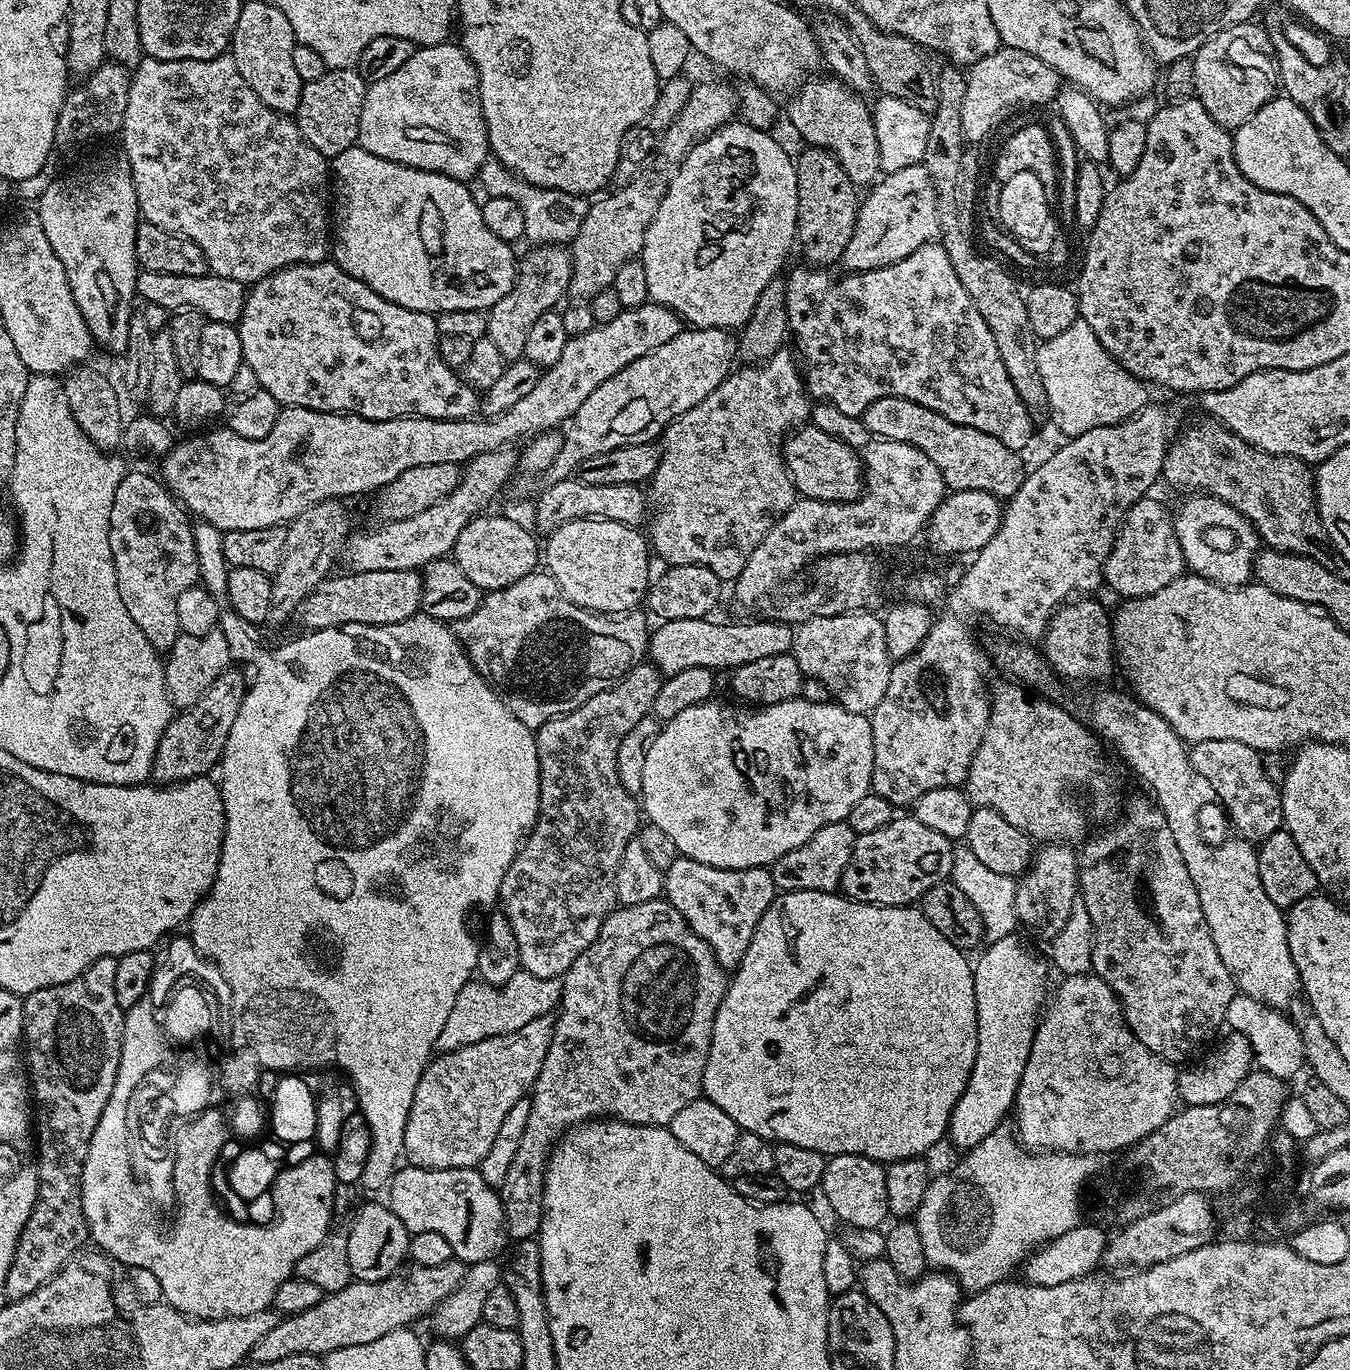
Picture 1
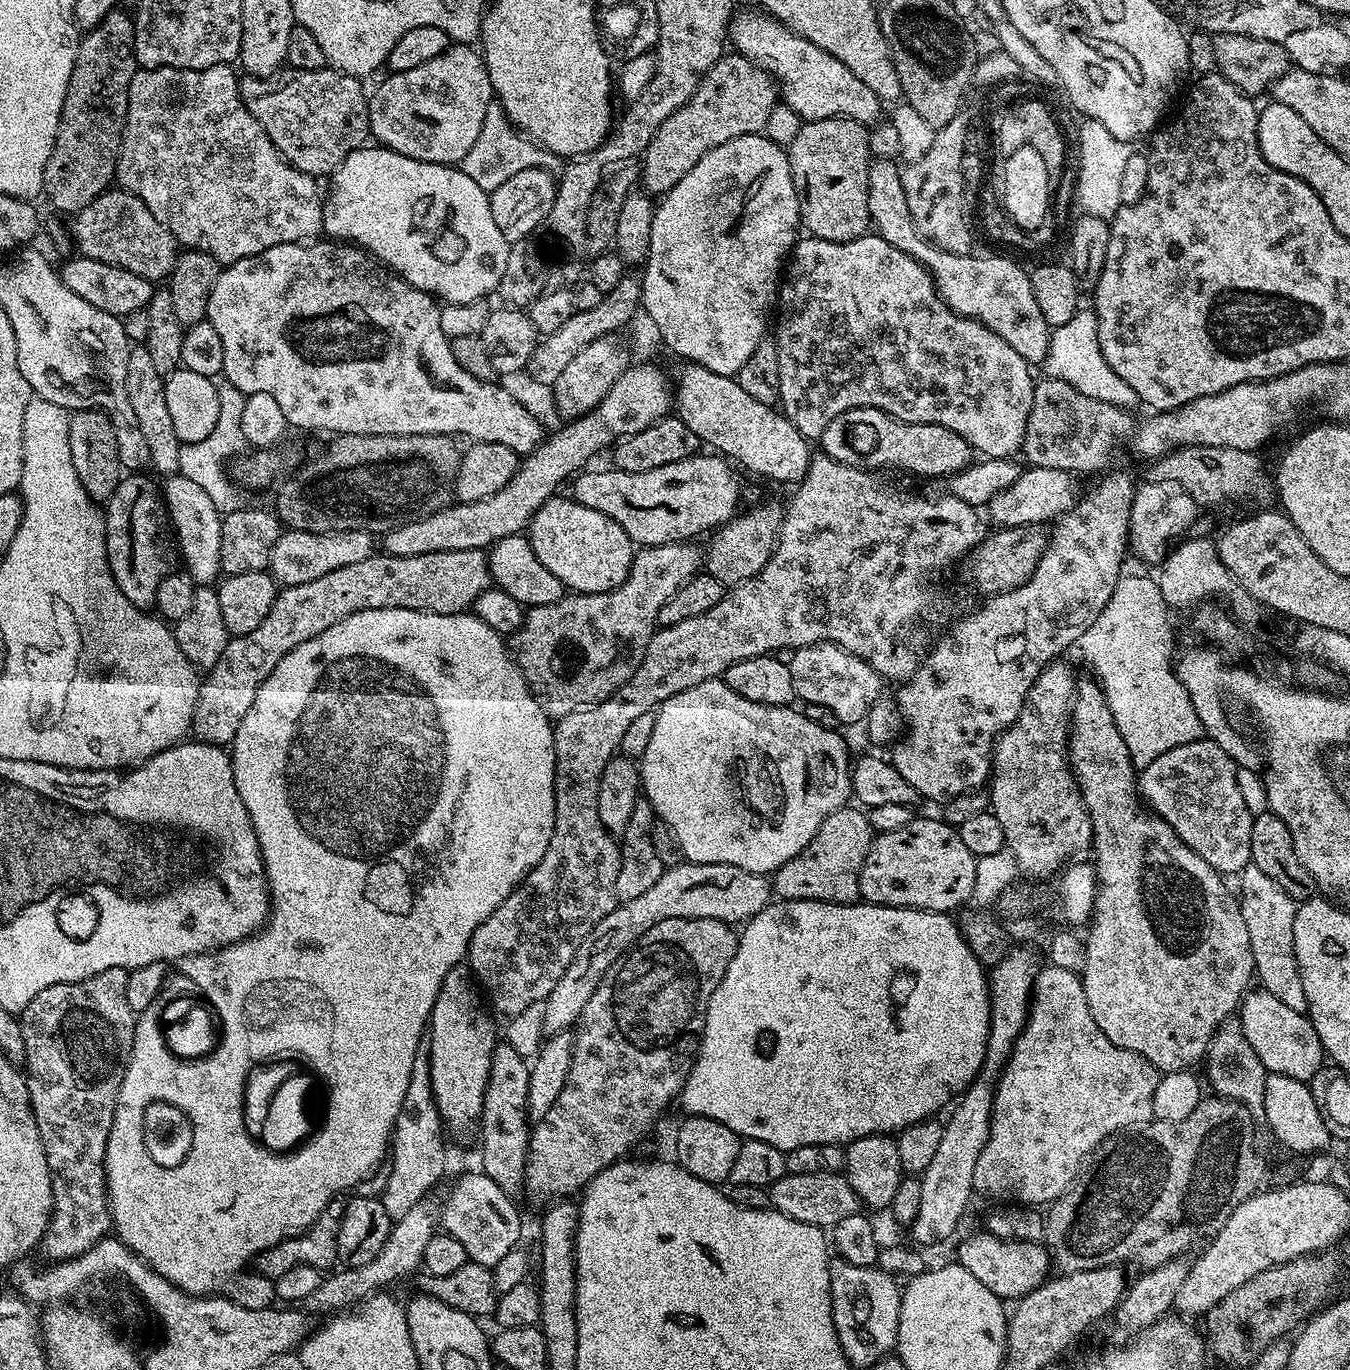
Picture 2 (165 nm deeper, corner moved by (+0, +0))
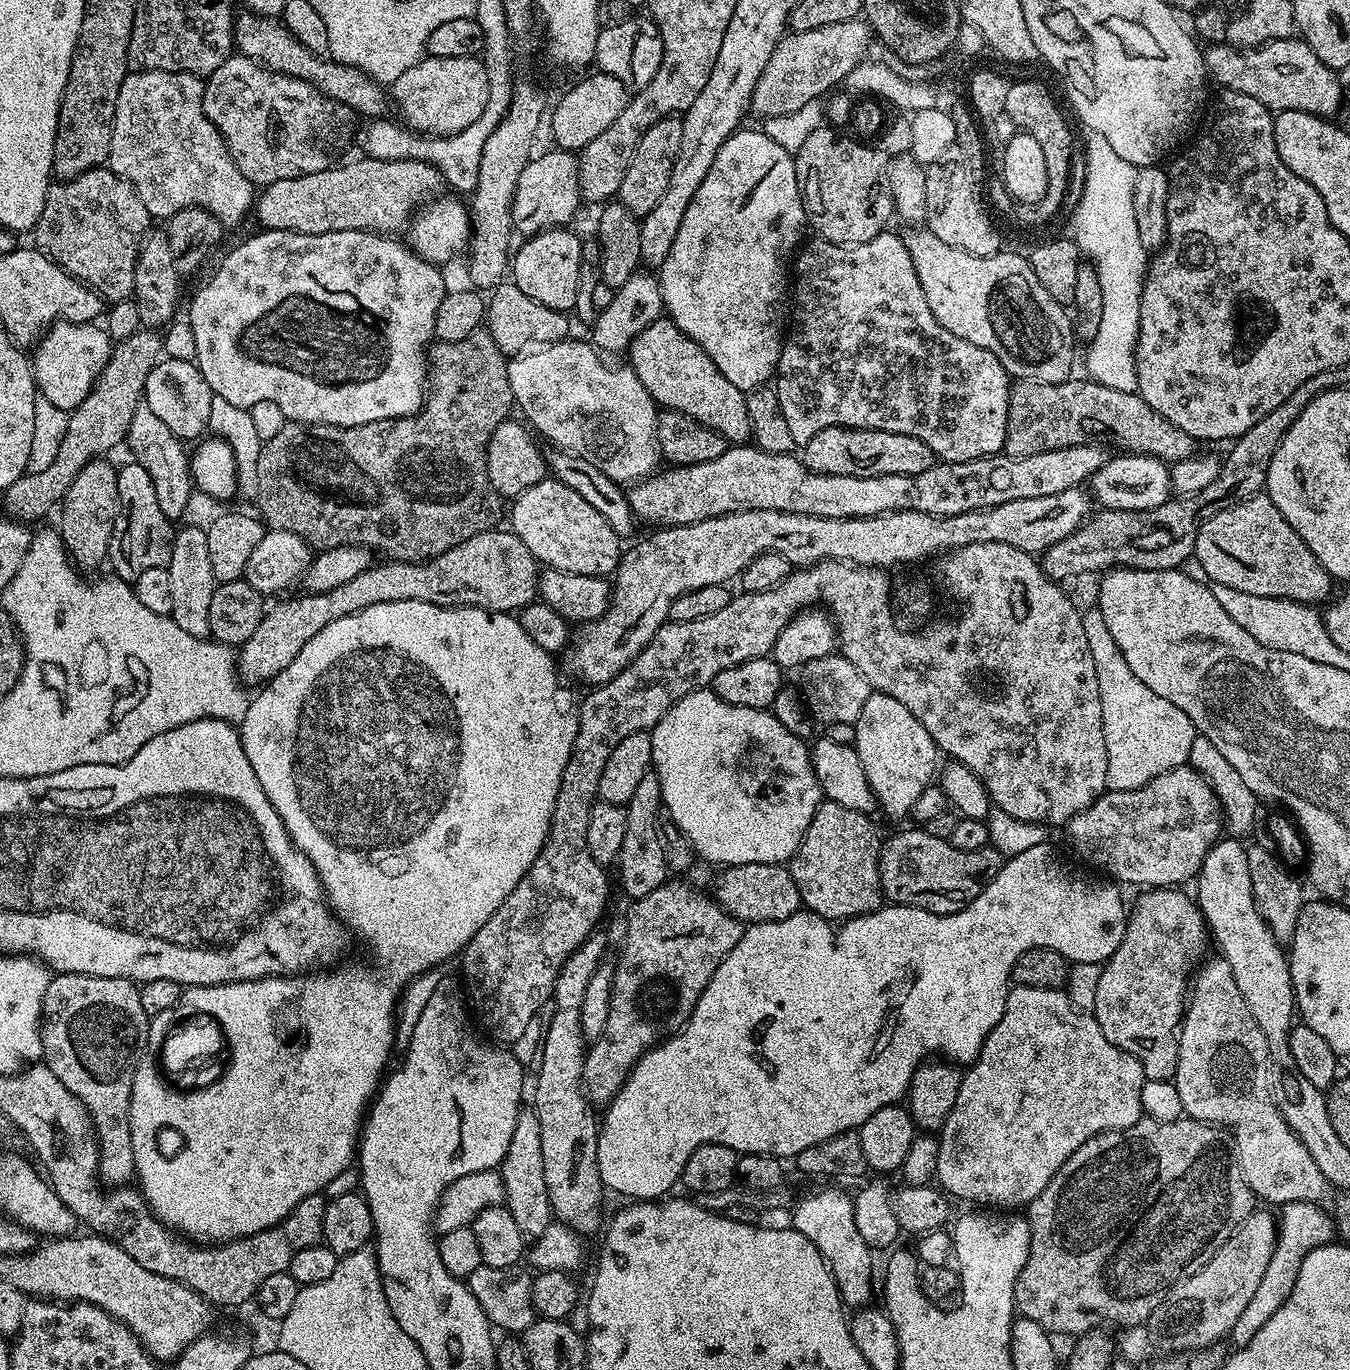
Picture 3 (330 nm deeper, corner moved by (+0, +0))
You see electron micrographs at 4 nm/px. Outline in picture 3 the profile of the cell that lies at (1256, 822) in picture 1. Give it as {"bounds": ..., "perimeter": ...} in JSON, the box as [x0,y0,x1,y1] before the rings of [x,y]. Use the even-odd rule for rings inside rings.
{"bounds":[1066,764,1224,888],"perimeter":[[[1185,764],[1156,776],[1140,789],[1133,791],[1105,791],[1090,807],[1087,807],[1084,811],[1080,811],[1074,818],[1068,821],[1066,831],[1068,831],[1068,840],[1073,850],[1084,861],[1094,866],[1100,866],[1105,871],[1103,873],[1111,879],[1126,886],[1127,884],[1136,884],[1138,888],[1177,887],[1184,885],[1183,883],[1186,881],[1189,883],[1199,875],[1205,856],[1216,845],[1216,841],[1221,839],[1222,833],[1224,832],[1224,814],[1220,798],[1217,796],[1216,791],[1212,789],[1209,779],[1197,773],[1190,765]]]}

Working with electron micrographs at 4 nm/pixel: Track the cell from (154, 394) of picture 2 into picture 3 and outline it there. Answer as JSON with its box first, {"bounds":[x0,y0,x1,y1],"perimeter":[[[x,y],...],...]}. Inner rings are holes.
{"bounds":[126,402,194,521],"perimeter":[[[142,402],[131,419],[126,444],[132,450],[131,459],[140,464],[146,474],[150,474],[154,491],[158,493],[158,507],[162,514],[166,514],[170,521],[179,521],[179,516],[187,510],[188,503],[192,500],[192,492],[194,493],[190,456],[187,451],[184,453],[183,441],[174,435],[168,425],[158,418],[145,402]]]}

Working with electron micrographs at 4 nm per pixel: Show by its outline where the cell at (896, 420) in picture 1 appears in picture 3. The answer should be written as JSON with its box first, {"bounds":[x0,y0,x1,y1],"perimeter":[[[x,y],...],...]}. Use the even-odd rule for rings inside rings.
{"bounds":[802,426,938,476],"perimeter":[[[838,426],[818,430],[818,434],[814,434],[814,438],[802,446],[802,459],[805,466],[818,474],[842,476],[917,476],[922,474],[922,470],[930,470],[930,466],[938,460],[926,442],[910,434]]]}

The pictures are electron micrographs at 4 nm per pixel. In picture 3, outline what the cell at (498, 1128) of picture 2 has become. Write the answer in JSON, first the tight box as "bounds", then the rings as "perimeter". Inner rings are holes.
{"bounds":[499,1110,554,1241],"perimeter":[[[522,1110],[514,1122],[514,1134],[510,1137],[510,1146],[499,1166],[502,1186],[505,1187],[504,1201],[508,1213],[514,1218],[518,1230],[525,1241],[536,1240],[545,1233],[546,1226],[554,1223],[550,1196],[546,1190],[546,1178],[542,1174],[542,1126],[535,1111]]]}

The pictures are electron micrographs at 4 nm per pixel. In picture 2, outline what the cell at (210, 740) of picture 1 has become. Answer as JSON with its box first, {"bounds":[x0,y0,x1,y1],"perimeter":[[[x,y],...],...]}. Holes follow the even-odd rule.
{"bounds":[191,548,492,746],"perimeter":[[[475,548],[474,550],[446,550],[438,554],[414,554],[410,558],[389,556],[387,554],[373,554],[370,558],[362,558],[362,562],[354,562],[351,566],[342,566],[342,570],[330,570],[330,574],[322,574],[322,578],[314,578],[314,582],[302,582],[302,586],[290,586],[289,588],[281,587],[279,591],[277,591],[274,606],[270,606],[270,614],[266,614],[266,618],[262,618],[262,623],[260,623],[256,629],[250,630],[250,634],[231,637],[226,646],[226,650],[222,650],[222,658],[218,658],[218,662],[214,662],[214,666],[207,669],[206,675],[203,677],[200,686],[198,702],[194,706],[191,735],[195,737],[197,741],[205,744],[219,744],[221,746],[231,745],[232,739],[238,734],[238,726],[242,726],[242,718],[246,718],[246,710],[250,710],[250,706],[254,706],[254,698],[258,694],[262,682],[266,682],[266,678],[270,678],[274,666],[278,666],[278,662],[282,662],[282,658],[286,658],[286,654],[290,654],[290,650],[294,650],[294,646],[298,646],[302,642],[306,642],[318,634],[322,634],[322,630],[330,630],[330,626],[334,626],[334,622],[342,622],[342,618],[346,618],[355,612],[361,612],[362,610],[382,610],[383,608],[405,608],[406,610],[418,610],[419,612],[433,612],[434,614],[458,616],[467,613],[469,609],[475,605],[476,599],[478,599],[491,584],[492,575],[488,569],[488,552],[482,548]]]}

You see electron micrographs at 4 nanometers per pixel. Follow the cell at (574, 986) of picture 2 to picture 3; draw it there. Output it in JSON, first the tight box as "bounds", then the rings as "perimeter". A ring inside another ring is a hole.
{"bounds":[714,862,801,925],"perimeter":[[[750,862],[725,867],[721,872],[724,873],[716,880],[714,899],[734,919],[745,925],[790,918],[795,912],[801,911],[798,886],[794,886],[792,873],[785,865]]]}

